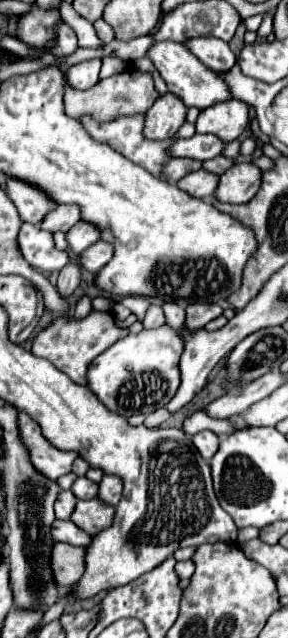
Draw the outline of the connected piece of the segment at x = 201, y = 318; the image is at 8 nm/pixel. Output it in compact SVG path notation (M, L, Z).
M195 303L195 305L189 305L185 309L185 329L187 331L199 331L203 329L211 319L219 317L223 313L223 309L215 303L207 305L207 303Z

